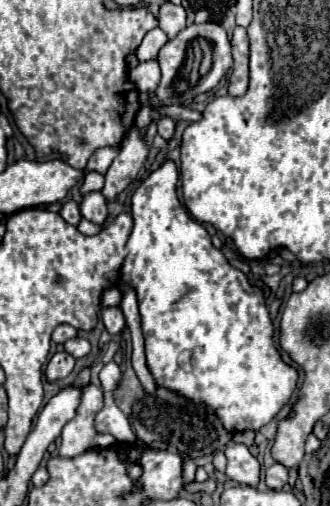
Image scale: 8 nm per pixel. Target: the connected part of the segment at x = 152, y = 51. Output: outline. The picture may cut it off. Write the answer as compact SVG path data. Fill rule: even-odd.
M160 27L148 31L148 33L144 35L142 43L140 43L138 49L136 49L136 57L138 57L138 61L140 61L140 63L144 63L144 61L152 61L152 59L156 57L156 53L160 51L160 47L164 45L164 41L168 41L168 37L166 37L166 33L164 33Z

